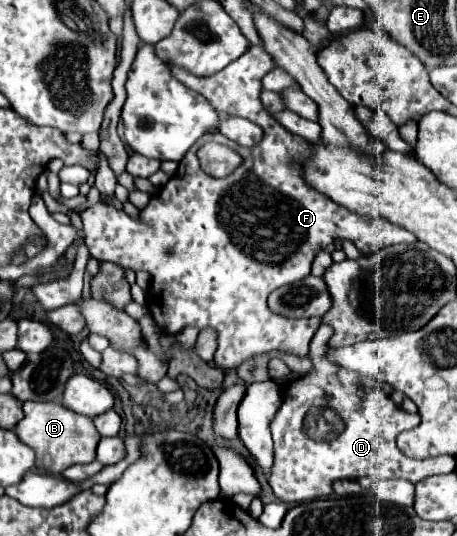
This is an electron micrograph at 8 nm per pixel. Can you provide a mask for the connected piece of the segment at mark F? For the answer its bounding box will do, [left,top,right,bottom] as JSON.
[82,46,416,368]

